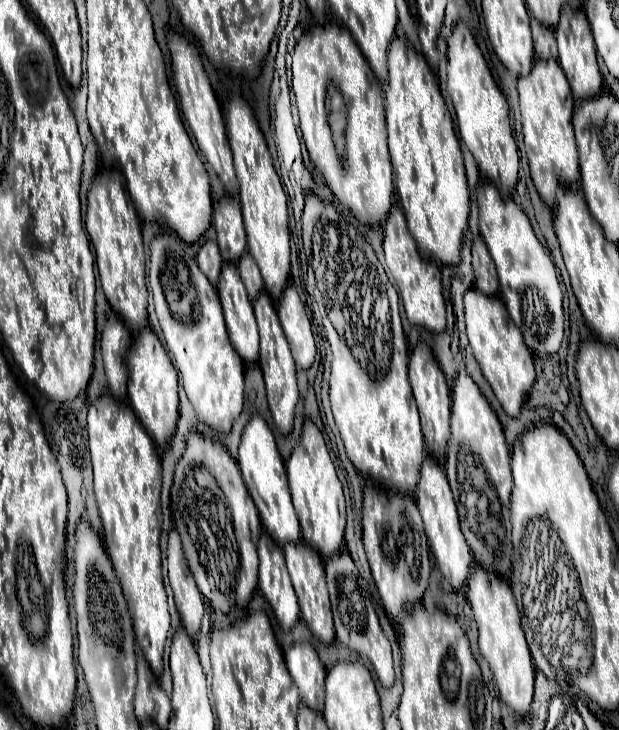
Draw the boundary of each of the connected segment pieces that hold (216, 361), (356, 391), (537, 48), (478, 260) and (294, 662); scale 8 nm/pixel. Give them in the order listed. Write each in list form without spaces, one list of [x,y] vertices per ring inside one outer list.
[[[188,258],[188,268],[194,270],[194,288],[198,292],[200,300],[200,318],[194,326],[186,326],[182,322],[176,322],[170,314],[170,308],[166,304],[162,284],[158,278],[154,278],[152,292],[156,302],[156,314],[158,322],[162,326],[172,362],[178,370],[178,376],[182,380],[182,386],[188,394],[188,400],[192,402],[198,418],[208,424],[210,428],[218,432],[230,432],[234,418],[242,412],[242,396],[244,396],[244,362],[238,356],[238,352],[232,348],[224,324],[224,314],[220,306],[220,298],[210,284],[210,280],[200,272],[194,258]]]
[[[332,352],[330,402],[348,458],[358,472],[370,474],[388,488],[414,492],[424,458],[424,436],[408,376],[394,376],[394,352],[390,372],[378,384],[372,384],[352,352]]]
[[[532,18],[532,38],[534,38],[534,54],[536,58],[556,58],[556,40],[554,32],[548,26],[542,26],[536,18]]]
[[[482,236],[474,238],[472,268],[474,268],[474,288],[494,296],[498,292],[498,274],[496,274],[494,262],[490,260],[490,252],[488,252]]]
[[[294,642],[284,652],[284,658],[286,658],[288,672],[300,690],[300,700],[308,708],[322,712],[326,666],[320,662],[314,646],[308,642]]]

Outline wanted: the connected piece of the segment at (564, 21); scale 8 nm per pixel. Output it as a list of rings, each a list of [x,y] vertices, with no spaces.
[[[570,6],[562,8],[560,24],[556,26],[556,40],[558,40],[558,62],[570,82],[572,94],[576,100],[586,100],[598,96],[602,90],[602,74],[598,70],[598,56],[596,56],[596,44],[590,32],[590,24],[586,20],[584,10],[572,10]]]

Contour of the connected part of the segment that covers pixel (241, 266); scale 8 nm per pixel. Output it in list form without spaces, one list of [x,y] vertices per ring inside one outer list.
[[[248,252],[240,258],[240,262],[238,262],[238,270],[240,270],[242,282],[244,282],[246,290],[248,290],[250,300],[254,300],[254,296],[256,296],[258,292],[262,292],[264,282],[262,282],[262,274],[260,274],[260,270],[258,270],[254,258],[252,258]]]

